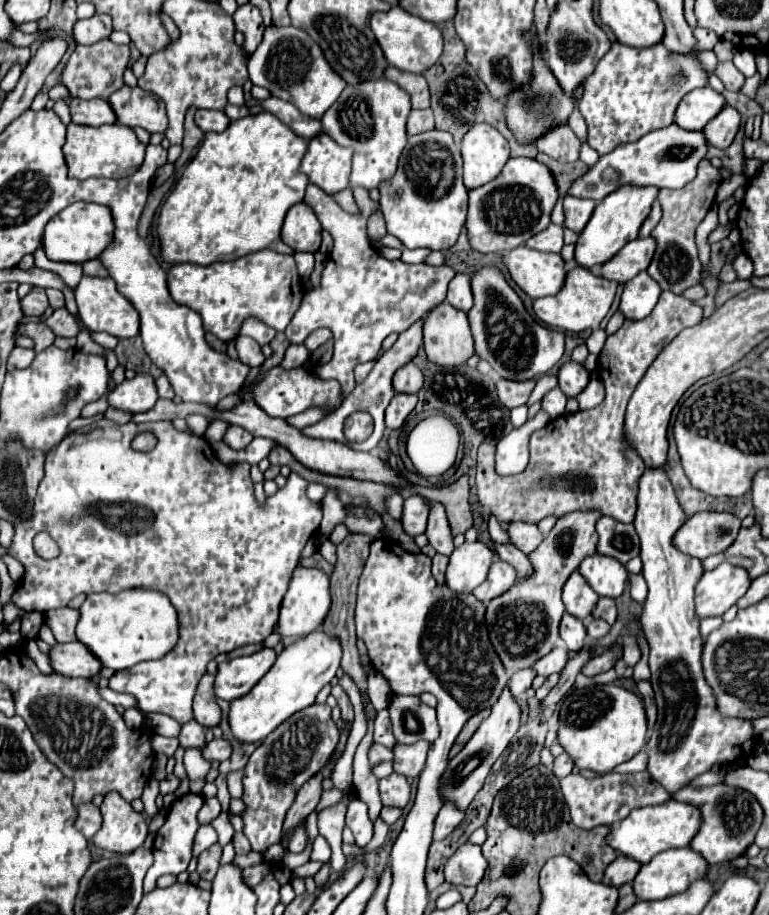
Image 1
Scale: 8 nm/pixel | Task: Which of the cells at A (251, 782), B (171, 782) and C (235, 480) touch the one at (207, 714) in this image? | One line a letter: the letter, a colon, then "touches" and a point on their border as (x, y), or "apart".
A: apart
B: apart
C: touches (194, 695)

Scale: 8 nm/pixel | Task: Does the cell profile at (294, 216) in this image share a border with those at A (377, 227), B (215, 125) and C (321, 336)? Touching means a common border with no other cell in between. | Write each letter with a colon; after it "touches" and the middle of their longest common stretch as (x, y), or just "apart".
A: apart
B: apart
C: apart

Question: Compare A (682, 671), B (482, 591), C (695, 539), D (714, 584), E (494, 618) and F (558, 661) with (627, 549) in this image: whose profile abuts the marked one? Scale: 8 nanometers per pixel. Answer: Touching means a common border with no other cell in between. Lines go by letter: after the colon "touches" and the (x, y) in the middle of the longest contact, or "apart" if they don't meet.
A: touches (638, 537)
B: apart
C: apart
D: apart
E: touches (597, 533)
F: apart

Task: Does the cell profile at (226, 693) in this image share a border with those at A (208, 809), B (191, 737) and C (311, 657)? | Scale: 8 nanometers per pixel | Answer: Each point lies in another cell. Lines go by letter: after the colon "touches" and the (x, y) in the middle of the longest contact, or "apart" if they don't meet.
A: apart
B: apart
C: touches (258, 681)

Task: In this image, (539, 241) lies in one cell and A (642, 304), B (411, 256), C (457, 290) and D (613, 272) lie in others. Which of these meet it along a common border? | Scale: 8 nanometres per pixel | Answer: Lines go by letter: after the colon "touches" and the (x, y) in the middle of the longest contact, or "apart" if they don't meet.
A: apart
B: apart
C: apart
D: apart

